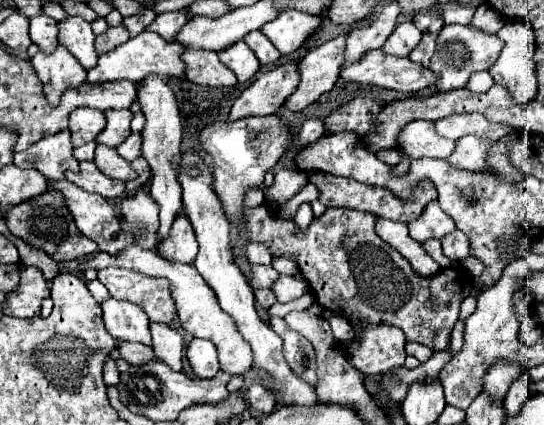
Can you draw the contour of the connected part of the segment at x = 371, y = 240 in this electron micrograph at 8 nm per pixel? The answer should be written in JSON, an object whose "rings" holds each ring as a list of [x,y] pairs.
{"rings":[[[264,205],[250,209],[246,213],[246,219],[250,229],[248,239],[266,243],[274,257],[288,255],[290,259],[294,259],[300,273],[308,281],[318,305],[324,307],[326,311],[338,313],[344,319],[348,319],[350,325],[356,329],[356,333],[360,333],[362,327],[366,325],[392,325],[404,331],[406,341],[422,343],[432,351],[448,349],[452,327],[460,315],[460,303],[470,295],[470,289],[474,287],[474,277],[470,275],[468,269],[448,267],[434,277],[416,275],[408,265],[408,261],[376,235],[374,225],[378,217],[364,211],[354,211],[346,207],[334,207],[334,209],[328,207],[322,217],[312,221],[308,231],[300,231],[295,226],[294,219],[282,219],[278,211]]]}

